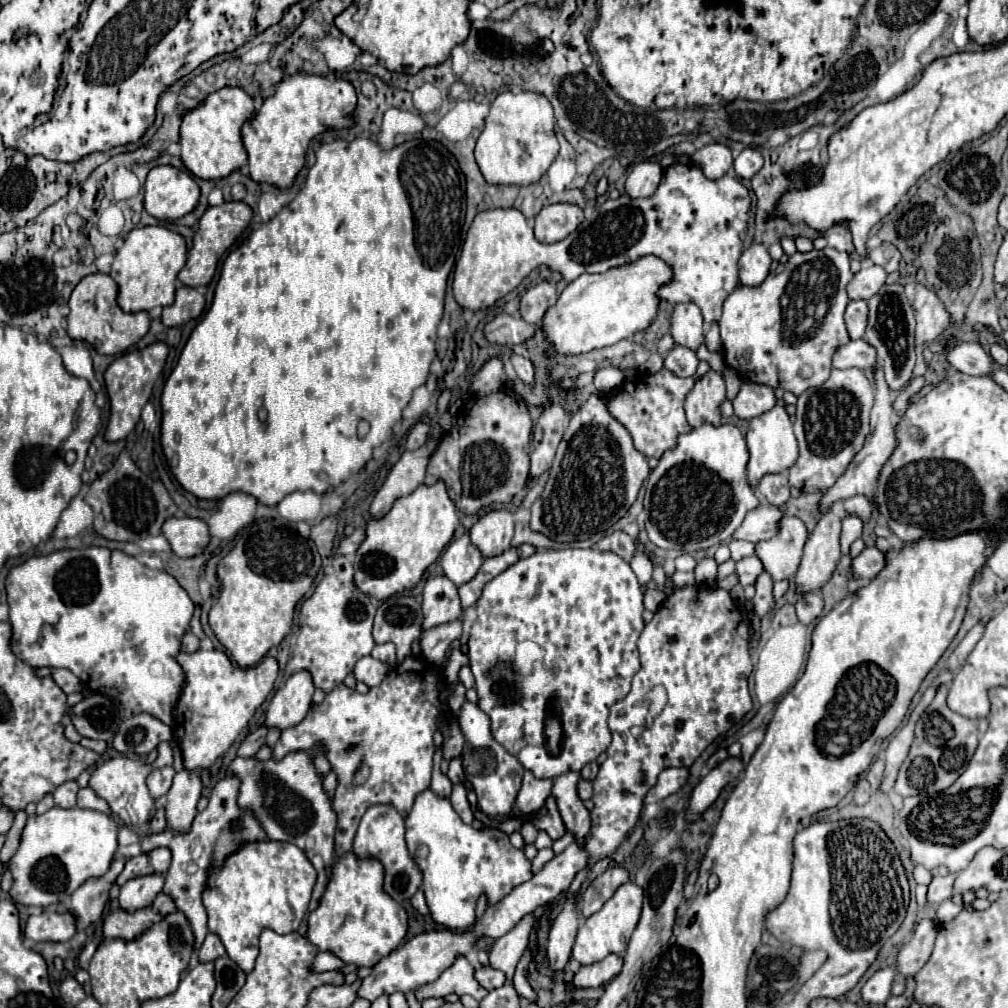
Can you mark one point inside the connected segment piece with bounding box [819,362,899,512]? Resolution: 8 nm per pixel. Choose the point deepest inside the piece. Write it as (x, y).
(860, 477)

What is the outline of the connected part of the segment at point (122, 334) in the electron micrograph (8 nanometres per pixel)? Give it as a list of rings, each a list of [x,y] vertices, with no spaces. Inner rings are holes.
[[[89,274],[85,276],[71,292],[69,298],[69,316],[67,316],[67,334],[73,340],[89,342],[99,354],[121,354],[135,342],[139,342],[151,324],[147,312],[127,314],[117,304],[117,284],[109,274]]]

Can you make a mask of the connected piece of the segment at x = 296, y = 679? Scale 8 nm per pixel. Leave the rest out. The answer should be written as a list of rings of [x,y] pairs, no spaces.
[[[299,670],[297,674],[291,674],[271,698],[271,704],[267,708],[267,726],[277,726],[285,730],[299,724],[311,706],[313,692],[315,686],[309,670]]]

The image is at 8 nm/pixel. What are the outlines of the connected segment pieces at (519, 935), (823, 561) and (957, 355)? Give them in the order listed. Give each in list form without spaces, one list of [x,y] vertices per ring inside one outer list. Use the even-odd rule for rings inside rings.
[[[527,914],[511,932],[507,932],[505,936],[497,938],[491,952],[489,952],[489,962],[493,968],[505,972],[507,982],[513,982],[513,972],[515,966],[523,954],[523,950],[529,944],[529,932],[533,928],[533,916]]]
[[[825,514],[809,540],[805,542],[803,558],[797,570],[797,586],[799,592],[817,592],[833,574],[837,560],[841,556],[839,550],[841,536],[841,516]]]
[[[955,342],[945,350],[945,356],[947,356],[947,362],[963,374],[989,376],[993,368],[991,356],[985,354],[979,342]]]

